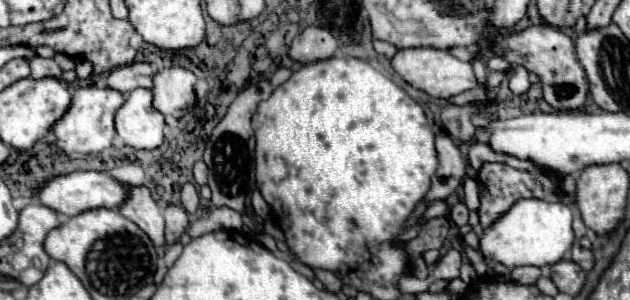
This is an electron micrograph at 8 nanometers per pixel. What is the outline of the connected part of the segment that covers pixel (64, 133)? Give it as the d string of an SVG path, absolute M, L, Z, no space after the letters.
M77 88L71 100L69 110L53 124L55 132L55 148L67 156L71 154L81 154L81 156L99 156L103 150L107 150L113 142L115 136L115 126L113 126L113 116L117 108L123 104L123 94L111 88Z

